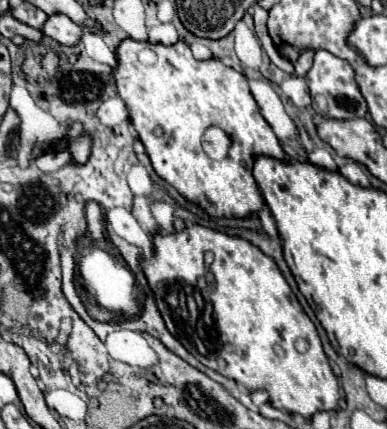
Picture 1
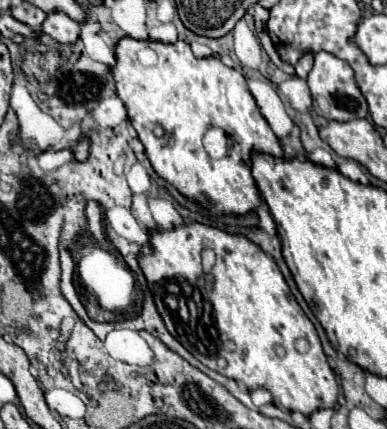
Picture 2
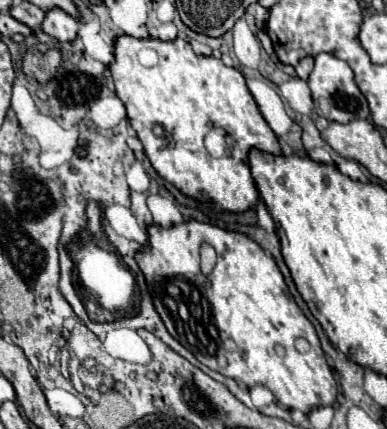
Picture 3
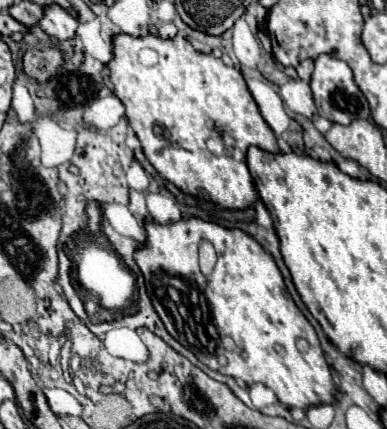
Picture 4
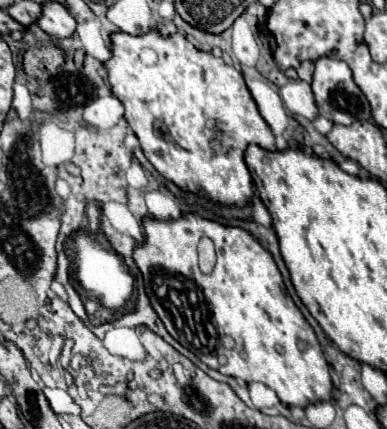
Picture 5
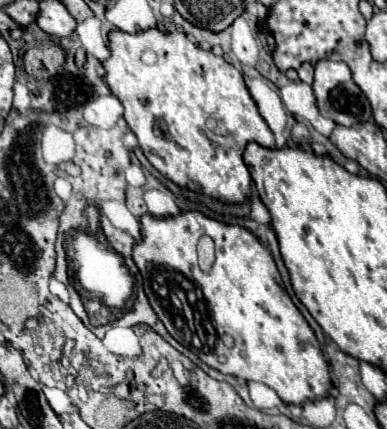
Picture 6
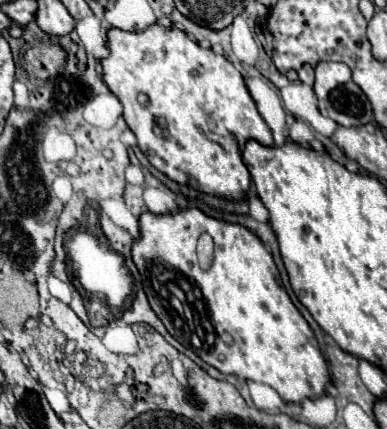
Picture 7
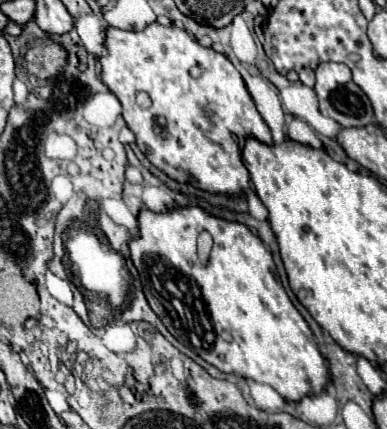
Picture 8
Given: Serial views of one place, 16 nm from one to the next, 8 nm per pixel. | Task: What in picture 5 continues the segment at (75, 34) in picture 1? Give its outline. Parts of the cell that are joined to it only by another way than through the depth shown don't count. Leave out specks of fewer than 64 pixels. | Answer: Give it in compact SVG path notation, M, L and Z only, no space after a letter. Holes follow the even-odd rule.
M48 2L48 4L42 4L42 18L38 20L38 26L46 34L58 40L64 40L68 36L74 36L78 22L64 6L60 6L58 2Z

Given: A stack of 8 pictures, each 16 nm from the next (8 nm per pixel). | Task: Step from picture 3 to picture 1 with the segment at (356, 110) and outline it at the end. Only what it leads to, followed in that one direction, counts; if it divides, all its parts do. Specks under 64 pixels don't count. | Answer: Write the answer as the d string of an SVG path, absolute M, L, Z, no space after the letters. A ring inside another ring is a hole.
M316 50L314 64L306 74L306 84L312 98L312 104L310 104L312 110L324 118L348 120L348 118L362 118L368 114L366 100L362 98L360 88L356 84L354 68L346 60L330 54L328 50Z

